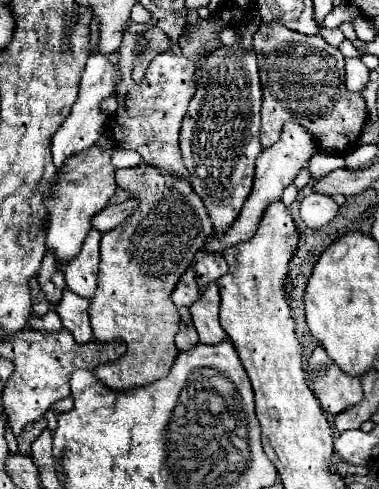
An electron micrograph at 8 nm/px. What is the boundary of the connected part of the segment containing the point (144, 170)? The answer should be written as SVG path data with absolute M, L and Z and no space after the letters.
M150 163L116 169L116 183L138 201L138 207L128 219L102 235L98 289L90 299L88 315L98 341L126 341L126 355L94 369L106 387L126 391L168 375L178 353L174 335L180 323L170 293L194 261L196 251L212 235L212 221L186 179L168 175Z

